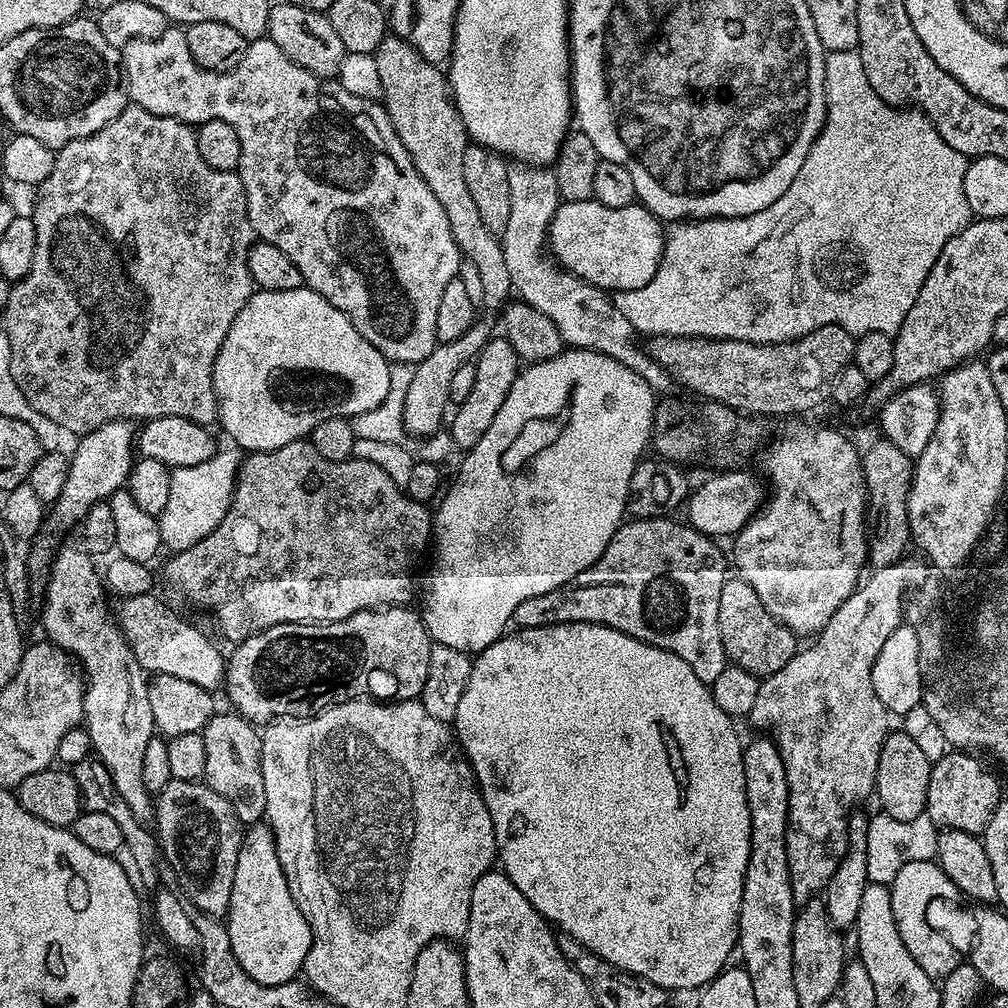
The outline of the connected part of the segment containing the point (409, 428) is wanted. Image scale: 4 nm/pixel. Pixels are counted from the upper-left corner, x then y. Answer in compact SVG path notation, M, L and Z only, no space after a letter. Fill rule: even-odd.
M481 322L473 323L462 338L458 338L449 344L437 343L426 358L412 368L410 390L406 390L406 402L404 403L404 431L409 437L425 436L431 438L441 431L440 423L445 423L446 413L450 408L448 395L450 394L450 378L462 366L473 363L479 357L480 351L488 345L490 333Z

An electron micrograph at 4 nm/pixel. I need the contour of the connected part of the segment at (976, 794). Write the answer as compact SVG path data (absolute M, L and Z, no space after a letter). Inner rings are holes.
M952 750L935 761L930 774L926 813L936 826L953 832L983 833L994 810L1000 804L1000 784L992 772L987 772L967 751Z

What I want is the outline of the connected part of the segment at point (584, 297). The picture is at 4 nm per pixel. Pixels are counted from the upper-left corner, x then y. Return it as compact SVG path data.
M516 162L509 167L508 177L510 178L510 190L512 193L510 194L510 222L506 222L506 230L502 233L502 247L504 253L506 254L506 270L510 270L510 278L512 279L513 289L518 293L520 291L519 299L523 301L525 304L529 304L530 306L534 306L538 310L542 310L542 314L546 314L546 318L550 318L550 322L554 322L554 326L558 326L558 334L564 339L565 345L571 346L572 348L585 348L586 350L590 350L591 352L603 352L604 355L609 356L610 358L614 358L621 364L622 366L626 366L630 370L634 370L641 376L641 378L648 384L649 389L656 390L656 388L664 388L667 384L670 384L670 377L667 372L664 371L662 366L658 366L658 362L654 362L648 357L647 351L643 347L640 348L636 345L636 332L625 316L616 309L615 303L611 299L608 300L606 297L605 289L598 288L594 284L588 284L582 277L576 276L572 272L568 271L567 268L561 266L551 255L545 254L543 256L543 252L546 252L546 245L550 240L550 229L552 226L552 220L555 218L555 214L557 210L559 210L560 205L562 203L562 197L560 191L558 190L558 186L556 185L556 173L555 171L549 170L544 166L533 166L530 164L525 164L523 162Z

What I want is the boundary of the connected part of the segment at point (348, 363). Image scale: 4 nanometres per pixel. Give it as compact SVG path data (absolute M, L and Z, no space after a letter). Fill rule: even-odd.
M301 286L285 292L256 290L246 302L246 306L242 306L242 310L234 318L234 322L218 350L216 361L212 367L212 390L216 395L216 414L219 423L221 425L224 423L225 430L241 444L239 447L248 448L249 453L273 452L274 449L286 446L295 440L304 440L314 430L314 426L318 426L318 422L326 422L326 418L335 416L351 418L366 410L374 410L388 397L390 364L373 344L366 342L366 338L362 338L362 334L358 334L358 330L340 311L334 306L330 306L330 302L326 302L326 298L322 298L311 288Z

